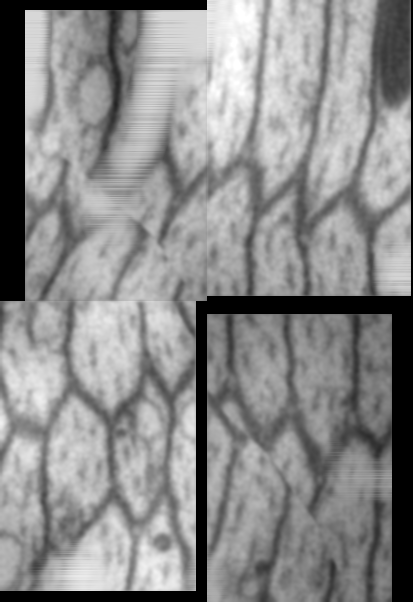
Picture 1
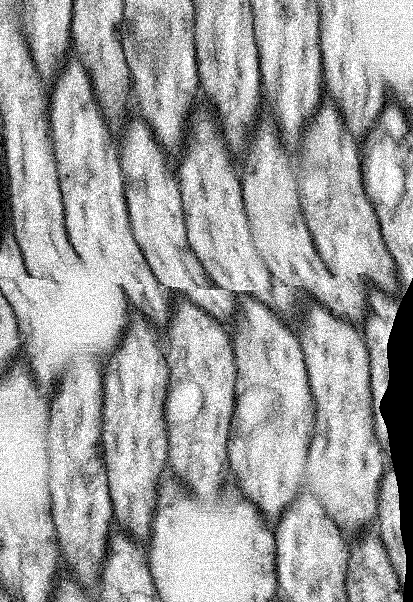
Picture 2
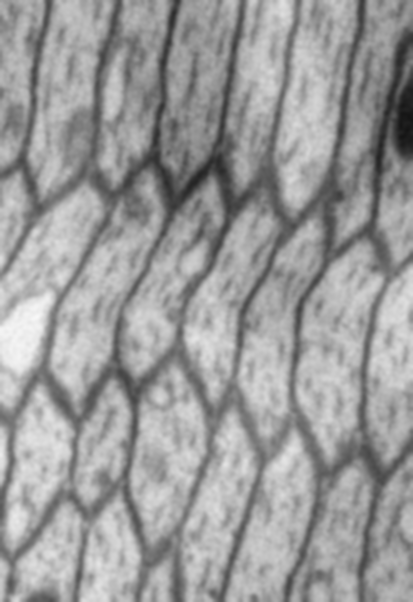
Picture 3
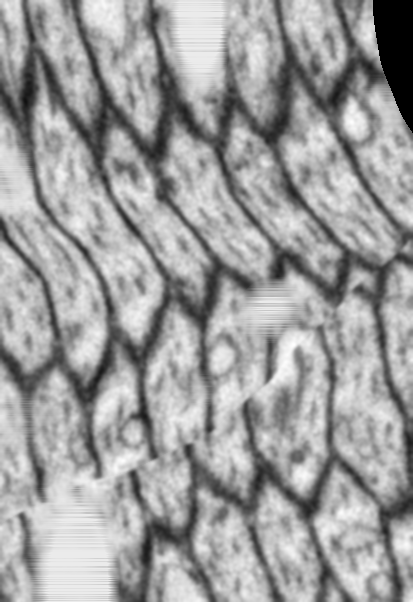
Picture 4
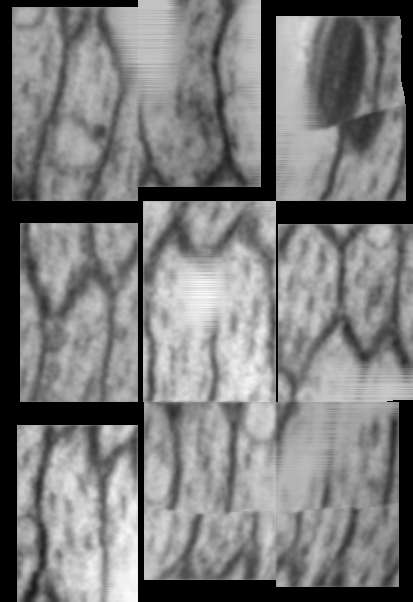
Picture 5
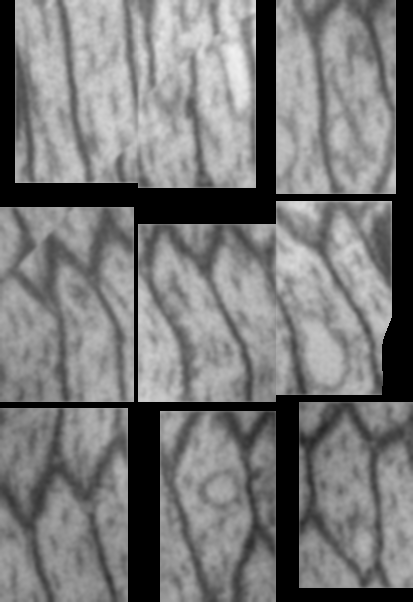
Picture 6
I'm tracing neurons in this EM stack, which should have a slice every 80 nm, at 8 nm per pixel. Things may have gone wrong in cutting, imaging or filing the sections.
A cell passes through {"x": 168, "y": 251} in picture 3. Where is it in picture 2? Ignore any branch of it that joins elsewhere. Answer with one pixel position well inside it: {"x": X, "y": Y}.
{"x": 200, "y": 408}

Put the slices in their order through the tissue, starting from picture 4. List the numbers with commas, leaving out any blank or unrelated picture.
4, 2, 5, 1, 6, 3

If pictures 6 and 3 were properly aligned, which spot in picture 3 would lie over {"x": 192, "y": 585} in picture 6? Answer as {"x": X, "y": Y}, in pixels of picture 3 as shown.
{"x": 183, "y": 562}

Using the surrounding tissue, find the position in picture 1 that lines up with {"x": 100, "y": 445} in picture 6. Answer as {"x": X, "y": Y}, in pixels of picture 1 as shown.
{"x": 247, "y": 367}

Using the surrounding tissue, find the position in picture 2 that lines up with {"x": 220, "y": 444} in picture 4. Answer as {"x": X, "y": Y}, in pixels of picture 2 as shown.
{"x": 195, "y": 479}

